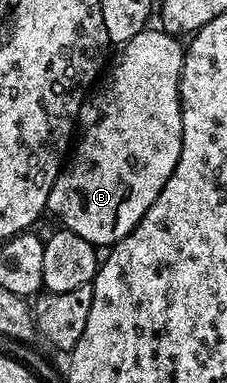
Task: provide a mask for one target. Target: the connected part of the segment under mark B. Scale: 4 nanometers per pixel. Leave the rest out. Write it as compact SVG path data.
M161 29L136 33L132 41L121 44L119 51L122 52L118 60L109 64L96 89L82 100L72 154L59 171L52 185L52 193L48 193L46 206L49 214L54 214L65 230L84 237L84 241L94 246L119 243L128 233L132 233L144 213L148 213L152 201L160 197L160 189L164 189L168 177L172 177L176 161L180 161L182 102L178 96L178 86L184 47L178 42L175 36Z

